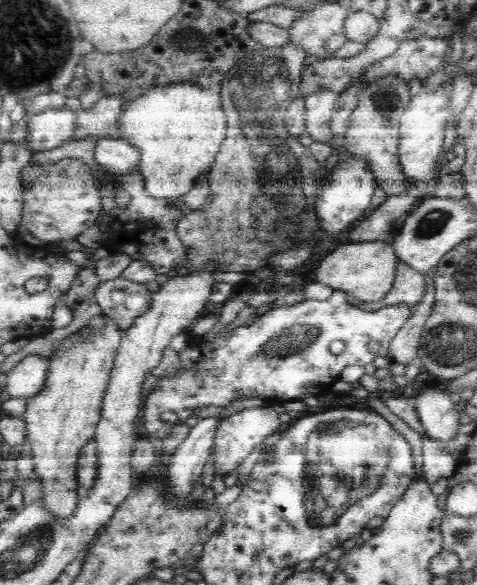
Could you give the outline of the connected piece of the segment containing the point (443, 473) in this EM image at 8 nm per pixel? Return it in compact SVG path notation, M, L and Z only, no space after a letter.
M424 435L423 439L423 464L425 478L430 483L435 483L439 479L453 478L460 464L459 454L453 456L442 451L437 440L433 440Z

